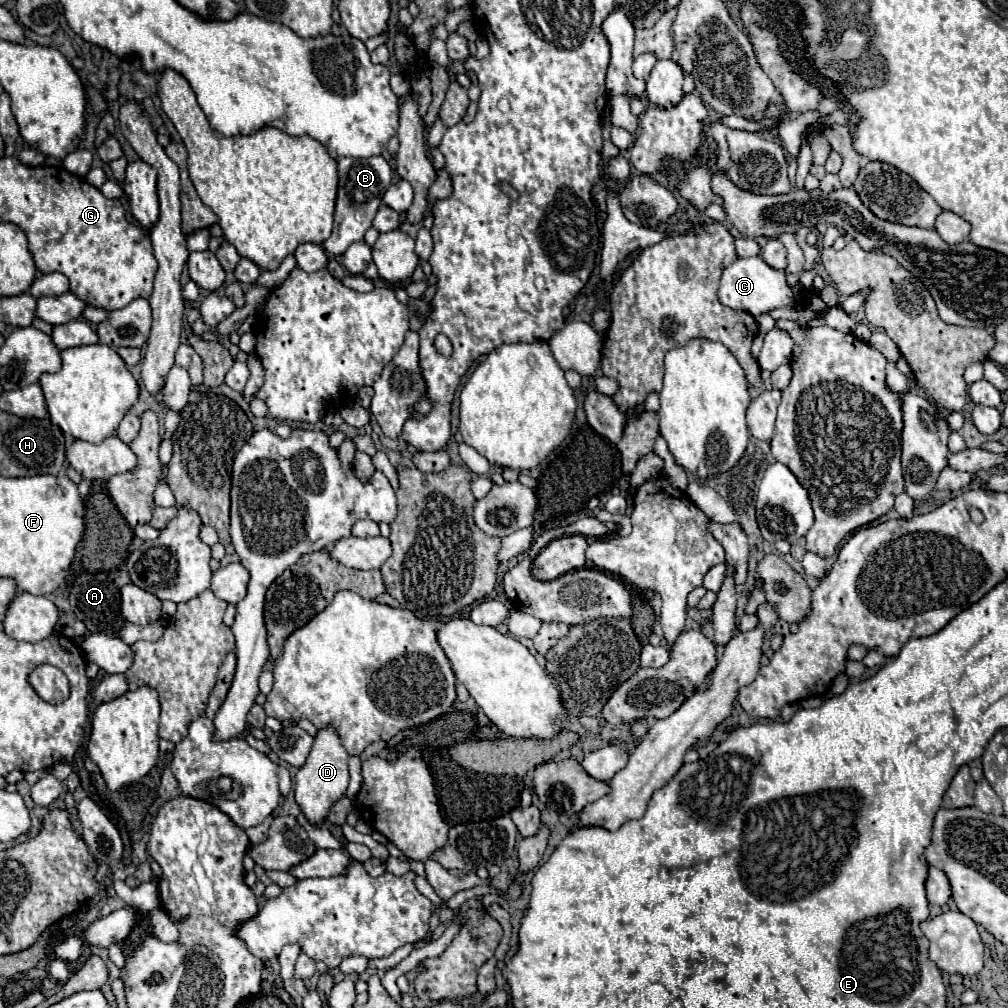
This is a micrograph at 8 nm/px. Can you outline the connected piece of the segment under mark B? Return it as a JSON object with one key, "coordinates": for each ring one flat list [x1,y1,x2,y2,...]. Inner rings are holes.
{"coordinates":[[382,156,370,158,338,158,338,200,336,200,336,214,334,214,334,230,332,236,322,244,330,254,344,254,344,250,358,240,364,240,364,232,372,226,376,210,382,202,384,190,390,186,392,168]]}

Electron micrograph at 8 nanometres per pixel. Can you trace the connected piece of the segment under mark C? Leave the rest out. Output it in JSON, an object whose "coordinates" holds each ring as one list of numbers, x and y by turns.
{"coordinates":[[760,256,738,258,732,264,724,266,720,288,718,288,718,298,724,306,750,312,754,318,760,314,766,314,768,310,784,308,784,306,790,306,794,302,792,290,786,284,786,272,784,270,772,270]]}

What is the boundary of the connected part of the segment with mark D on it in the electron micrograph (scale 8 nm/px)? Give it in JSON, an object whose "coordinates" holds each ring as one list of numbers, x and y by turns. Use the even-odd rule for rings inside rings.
{"coordinates":[[324,726,318,730,318,734,314,736,314,746,304,762,302,768,298,768,296,774,296,802,300,806,300,810,306,814,306,818,310,822,320,822,326,818,330,806,344,796,346,788,348,788,348,750,342,746,342,740,336,732,334,726]]}

